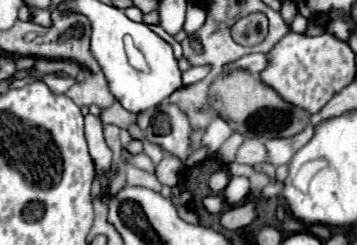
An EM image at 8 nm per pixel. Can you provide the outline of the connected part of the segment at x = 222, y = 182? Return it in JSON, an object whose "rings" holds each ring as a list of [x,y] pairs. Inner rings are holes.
{"rings":[[[222,169],[222,171],[216,171],[216,173],[210,177],[208,185],[210,185],[210,189],[212,189],[214,193],[220,193],[220,191],[228,185],[228,181],[230,181],[230,175],[228,175],[226,169]]]}

